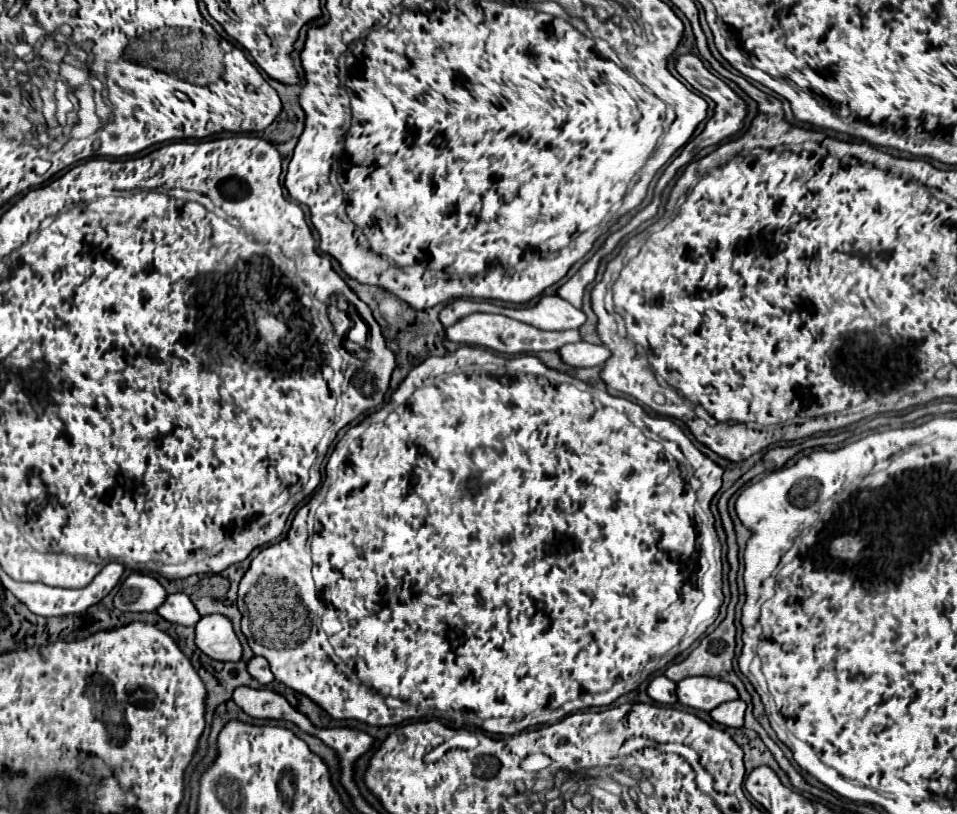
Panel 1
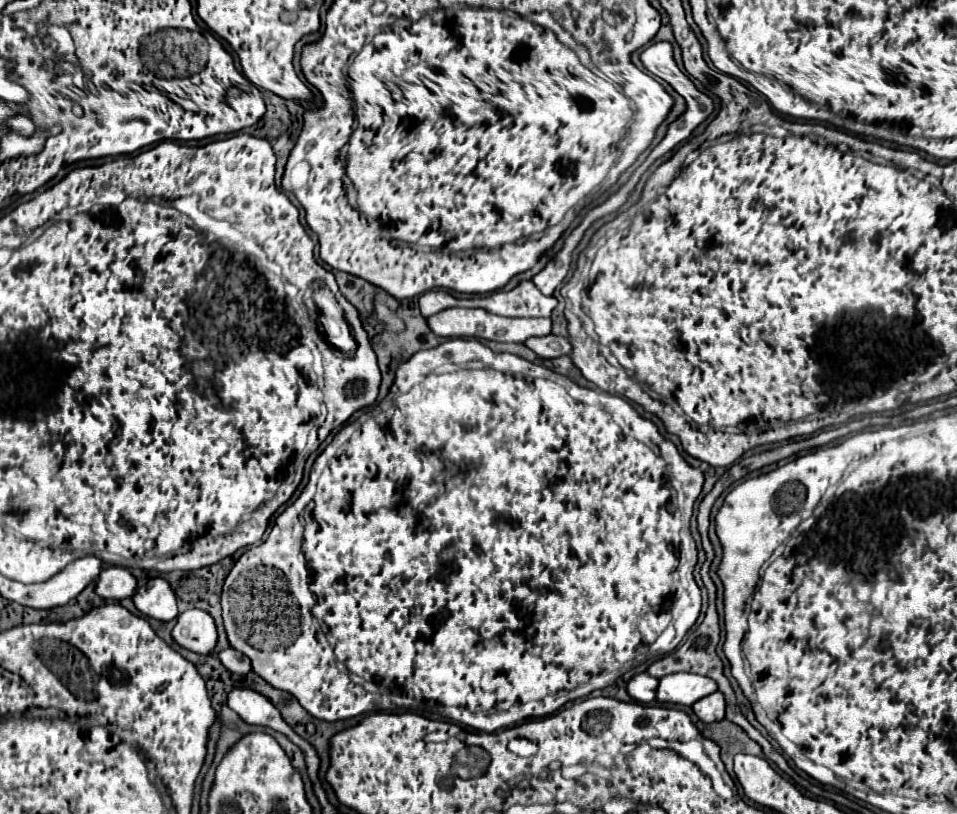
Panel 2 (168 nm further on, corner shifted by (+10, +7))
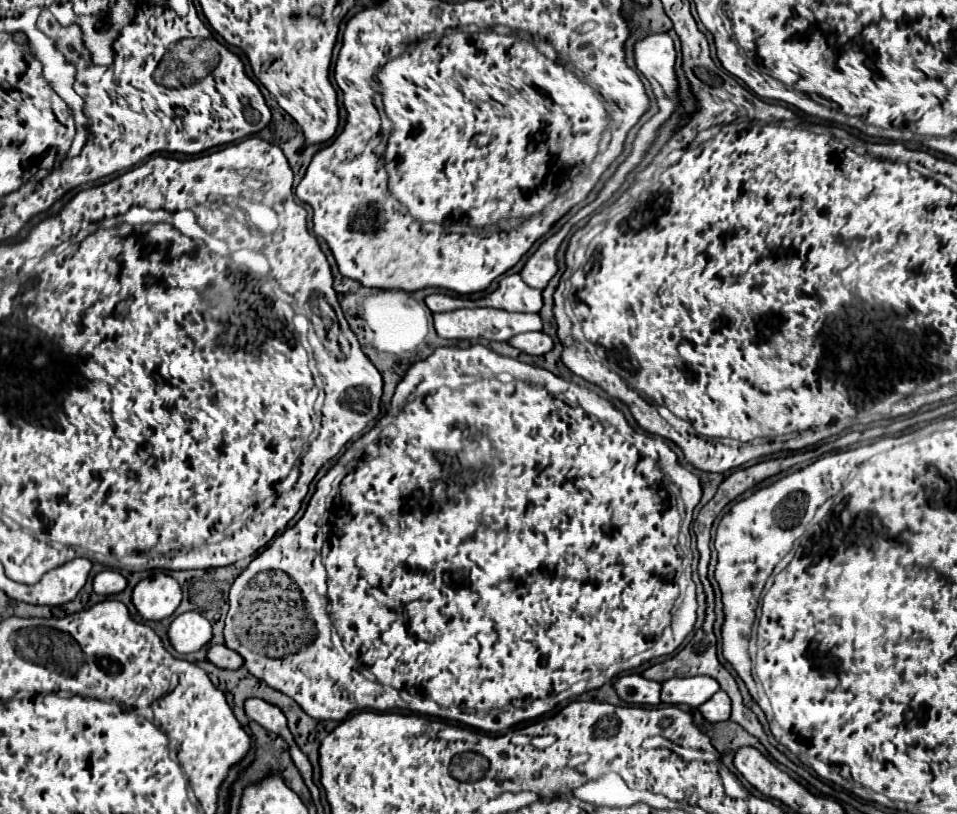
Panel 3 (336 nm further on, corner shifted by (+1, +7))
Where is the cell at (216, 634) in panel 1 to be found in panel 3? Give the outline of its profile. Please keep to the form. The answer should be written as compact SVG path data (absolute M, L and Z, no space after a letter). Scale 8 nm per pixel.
M185 612L169 626L169 640L179 654L199 652L213 638L211 624L199 612Z

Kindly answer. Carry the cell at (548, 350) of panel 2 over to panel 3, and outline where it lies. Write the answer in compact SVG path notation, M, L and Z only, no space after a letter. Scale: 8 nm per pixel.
M527 332L527 334L513 336L509 344L527 352L527 354L531 354L531 356L543 356L543 354L551 352L553 338L545 332Z

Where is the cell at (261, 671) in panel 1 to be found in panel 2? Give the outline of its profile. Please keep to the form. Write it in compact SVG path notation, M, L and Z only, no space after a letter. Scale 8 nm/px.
M226 648L226 650L218 652L218 660L220 660L220 662L224 664L224 668L230 670L232 674L244 676L244 674L250 672L250 660L248 660L244 654L240 654L238 650L234 650L234 648Z

